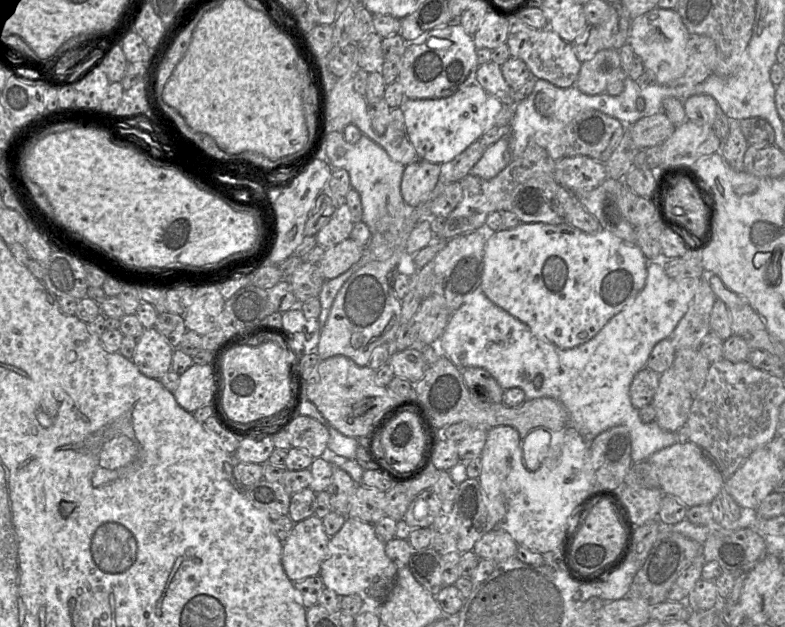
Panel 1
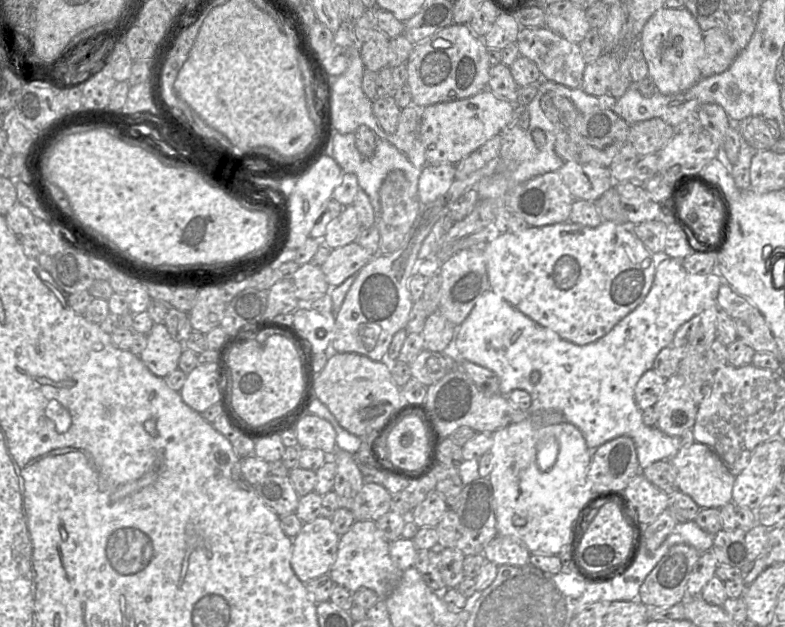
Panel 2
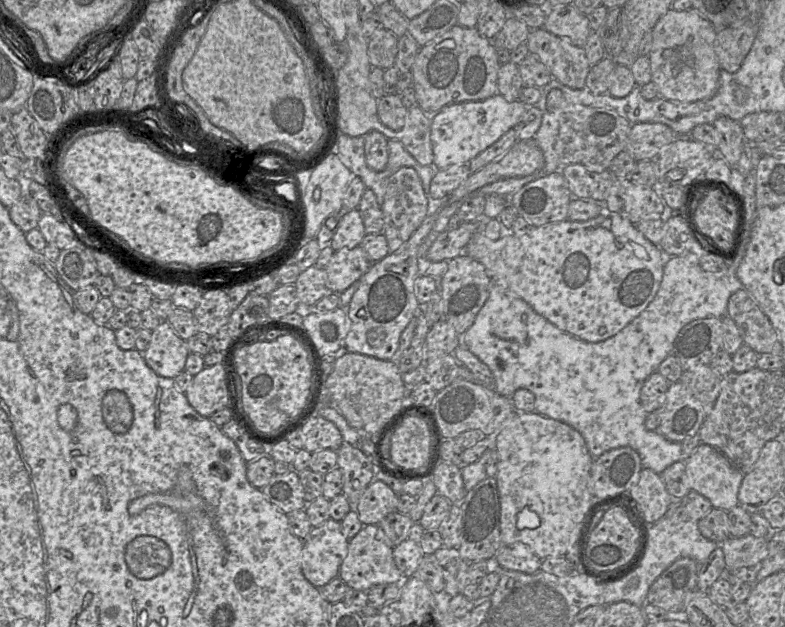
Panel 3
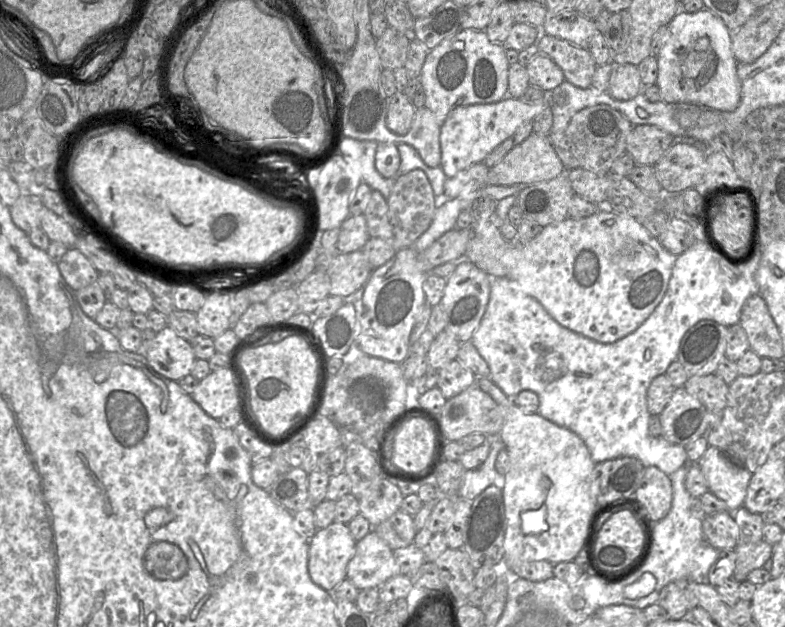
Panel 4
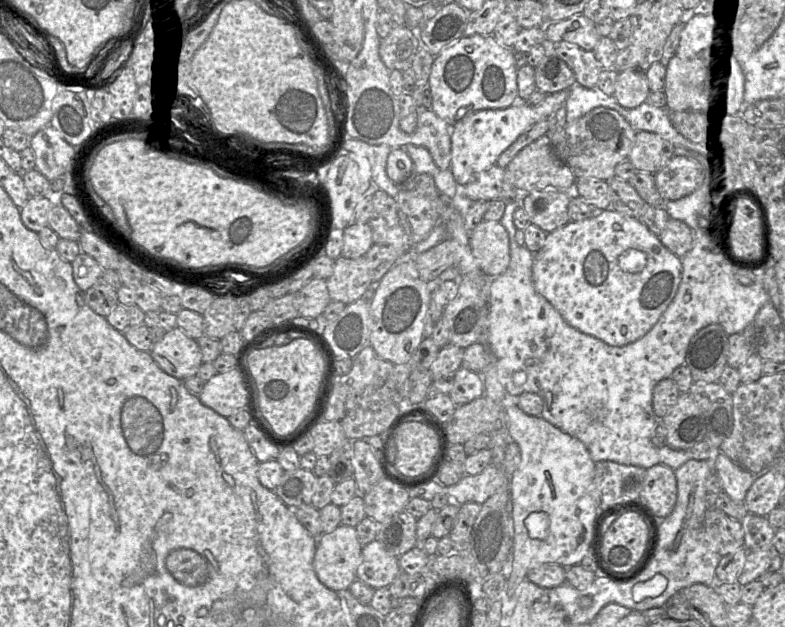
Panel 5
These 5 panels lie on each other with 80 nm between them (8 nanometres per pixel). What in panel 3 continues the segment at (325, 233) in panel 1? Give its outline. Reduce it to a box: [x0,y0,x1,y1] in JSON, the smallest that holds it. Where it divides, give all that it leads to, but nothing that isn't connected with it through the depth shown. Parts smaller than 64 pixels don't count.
[330,209,366,251]

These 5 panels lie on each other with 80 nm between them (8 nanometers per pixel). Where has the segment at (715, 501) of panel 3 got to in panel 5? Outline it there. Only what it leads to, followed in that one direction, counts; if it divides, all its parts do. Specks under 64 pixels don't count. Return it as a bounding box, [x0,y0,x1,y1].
[714,452,756,501]

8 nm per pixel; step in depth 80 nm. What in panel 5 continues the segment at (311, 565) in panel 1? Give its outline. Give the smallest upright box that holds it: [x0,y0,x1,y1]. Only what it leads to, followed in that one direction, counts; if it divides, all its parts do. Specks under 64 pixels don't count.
[313,524,362,592]

